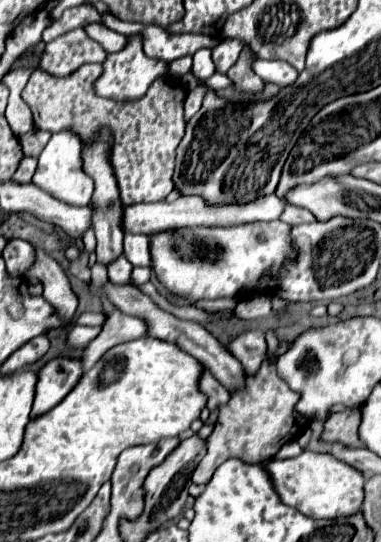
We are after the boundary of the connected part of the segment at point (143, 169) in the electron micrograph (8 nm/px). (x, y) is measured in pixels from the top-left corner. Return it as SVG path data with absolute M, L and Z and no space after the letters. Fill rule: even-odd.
M97 63L83 65L69 77L53 77L35 69L22 97L29 103L37 127L49 133L71 129L77 131L83 141L89 141L99 127L107 125L115 139L111 149L111 165L121 189L121 201L125 205L163 201L173 189L175 149L185 135L185 91L181 87L169 87L163 81L155 81L145 97L121 105L117 101L105 101L93 93L93 81L99 75L101 65Z

